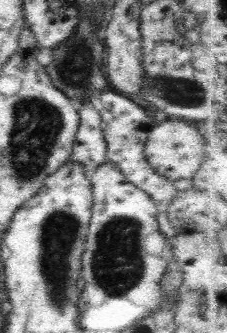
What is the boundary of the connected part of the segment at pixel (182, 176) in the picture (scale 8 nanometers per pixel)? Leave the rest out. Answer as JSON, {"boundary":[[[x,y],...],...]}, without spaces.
{"boundary":[[[157,121],[151,127],[148,139],[144,145],[144,157],[147,158],[152,169],[164,177],[174,180],[180,185],[188,184],[200,169],[204,156],[207,154],[208,145],[204,145],[204,139],[196,129],[186,121]]]}

